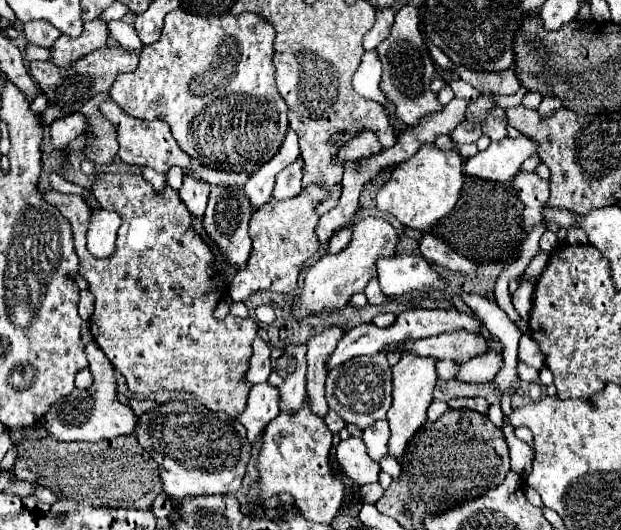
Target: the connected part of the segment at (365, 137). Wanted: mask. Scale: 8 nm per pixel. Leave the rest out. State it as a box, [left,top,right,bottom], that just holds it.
[338,132,380,164]

